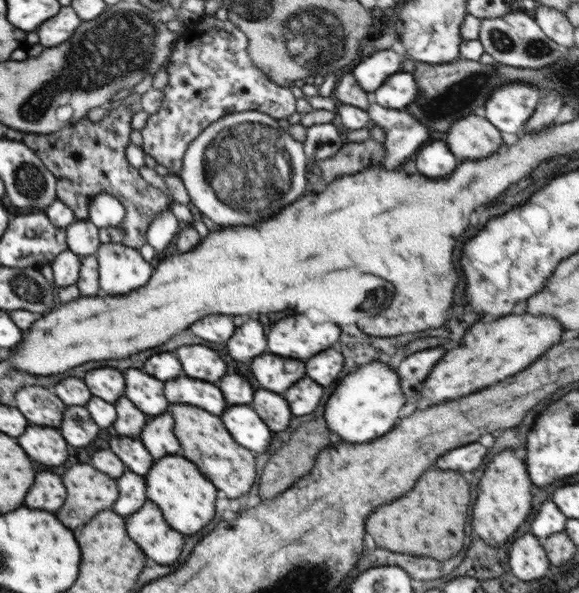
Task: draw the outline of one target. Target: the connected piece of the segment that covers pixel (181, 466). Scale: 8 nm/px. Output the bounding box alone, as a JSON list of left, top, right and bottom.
[145,457,217,535]

